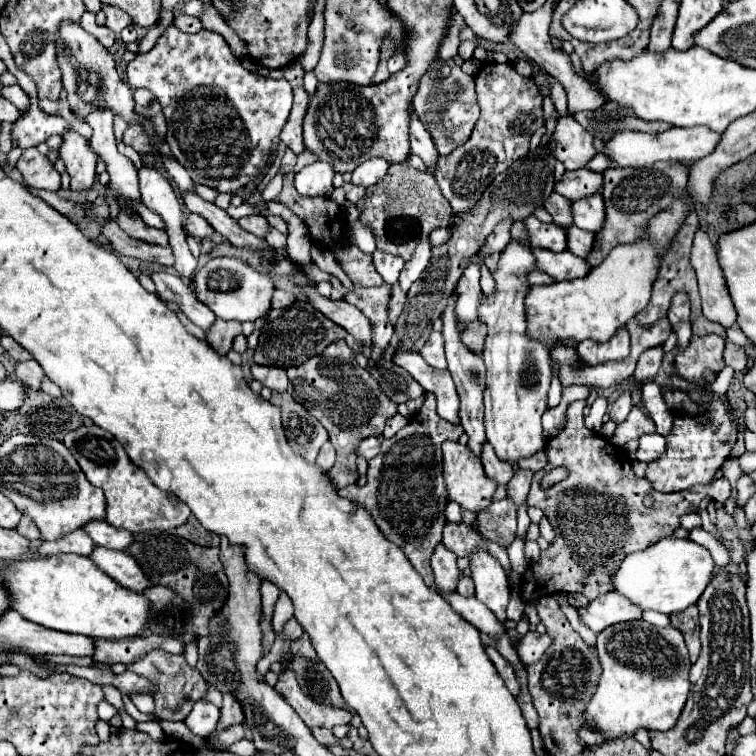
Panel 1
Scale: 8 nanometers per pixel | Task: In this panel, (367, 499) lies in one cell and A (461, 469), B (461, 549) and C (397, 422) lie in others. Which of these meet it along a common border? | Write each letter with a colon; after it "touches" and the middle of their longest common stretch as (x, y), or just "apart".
A: touches (441, 466)
B: touches (442, 532)
C: touches (397, 430)

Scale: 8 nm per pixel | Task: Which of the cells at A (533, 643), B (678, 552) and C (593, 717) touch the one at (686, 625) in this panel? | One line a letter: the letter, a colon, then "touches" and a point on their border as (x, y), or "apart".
A: apart
B: touches (684, 609)
C: touches (684, 641)

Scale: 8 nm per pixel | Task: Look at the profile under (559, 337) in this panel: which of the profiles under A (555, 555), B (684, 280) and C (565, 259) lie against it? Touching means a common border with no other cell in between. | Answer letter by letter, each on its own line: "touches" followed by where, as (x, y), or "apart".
A: apart
B: touches (659, 262)
C: touches (574, 278)

